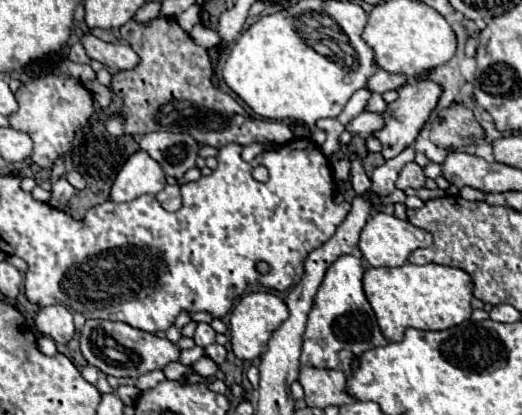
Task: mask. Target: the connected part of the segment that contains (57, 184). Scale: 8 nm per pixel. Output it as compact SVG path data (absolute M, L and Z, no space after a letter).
M62 175L58 181L54 181L52 183L52 197L54 199L58 199L58 201L62 201L62 205L66 207L66 203L68 203L68 199L72 197L76 193L76 189L66 181L66 177Z

